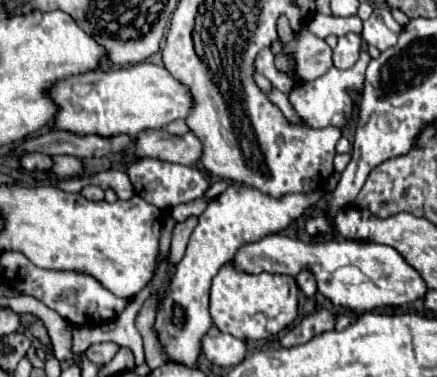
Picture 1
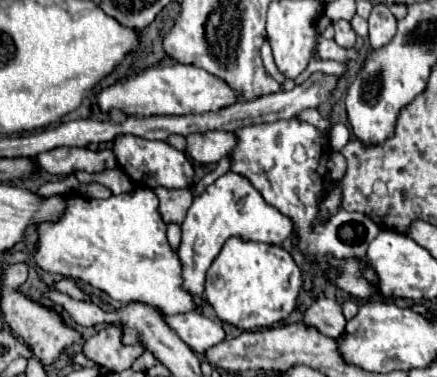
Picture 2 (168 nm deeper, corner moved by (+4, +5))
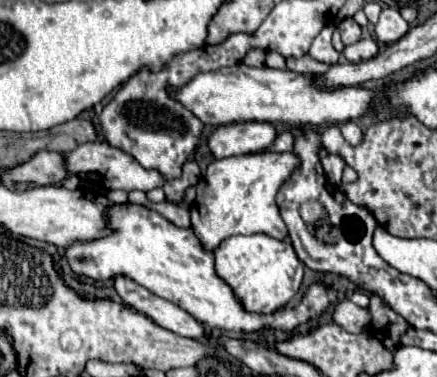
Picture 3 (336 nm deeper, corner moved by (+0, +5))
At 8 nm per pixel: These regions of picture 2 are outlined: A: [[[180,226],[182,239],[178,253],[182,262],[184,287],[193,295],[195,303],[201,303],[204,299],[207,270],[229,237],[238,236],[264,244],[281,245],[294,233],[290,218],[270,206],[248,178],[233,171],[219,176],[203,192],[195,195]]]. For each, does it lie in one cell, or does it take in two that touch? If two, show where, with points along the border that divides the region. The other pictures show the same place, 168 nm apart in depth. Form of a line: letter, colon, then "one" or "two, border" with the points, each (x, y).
A: one

